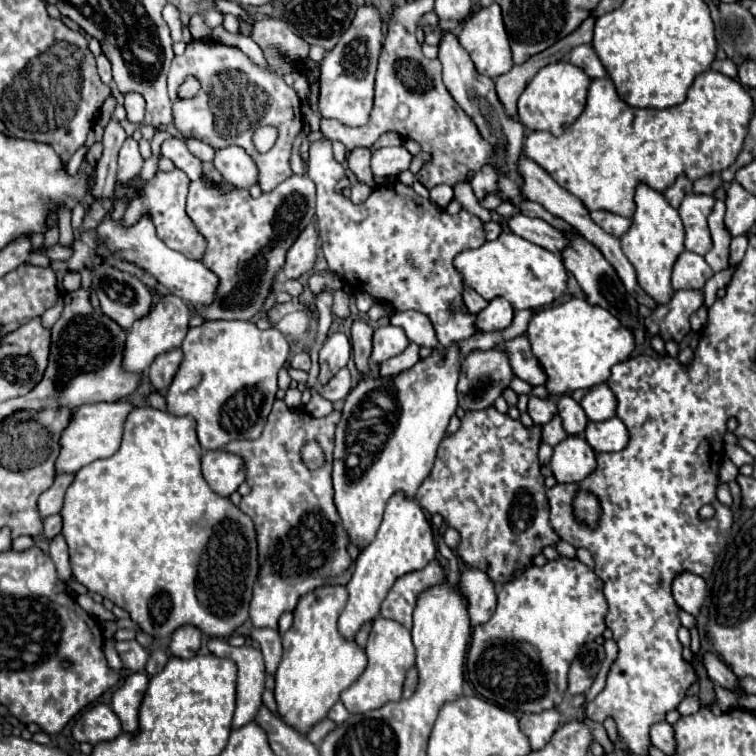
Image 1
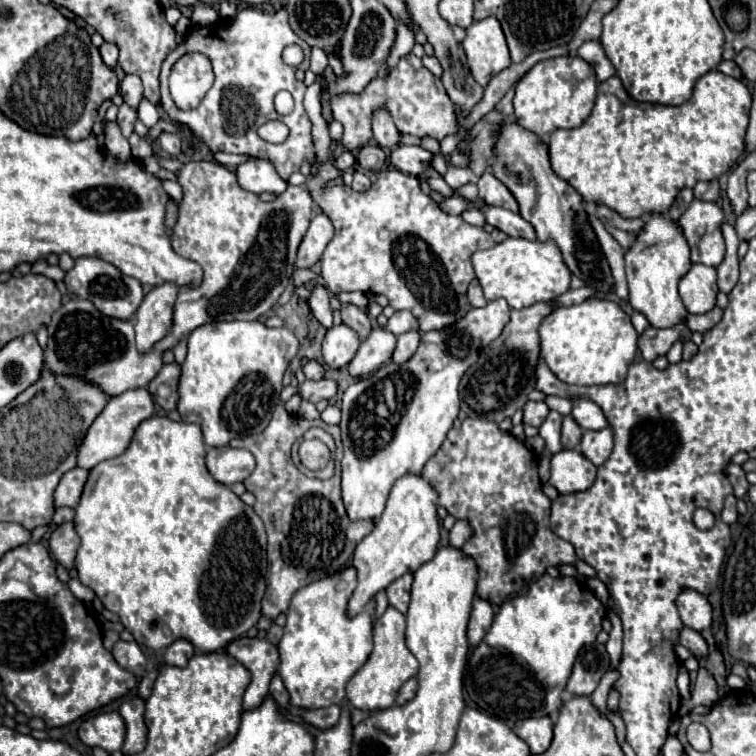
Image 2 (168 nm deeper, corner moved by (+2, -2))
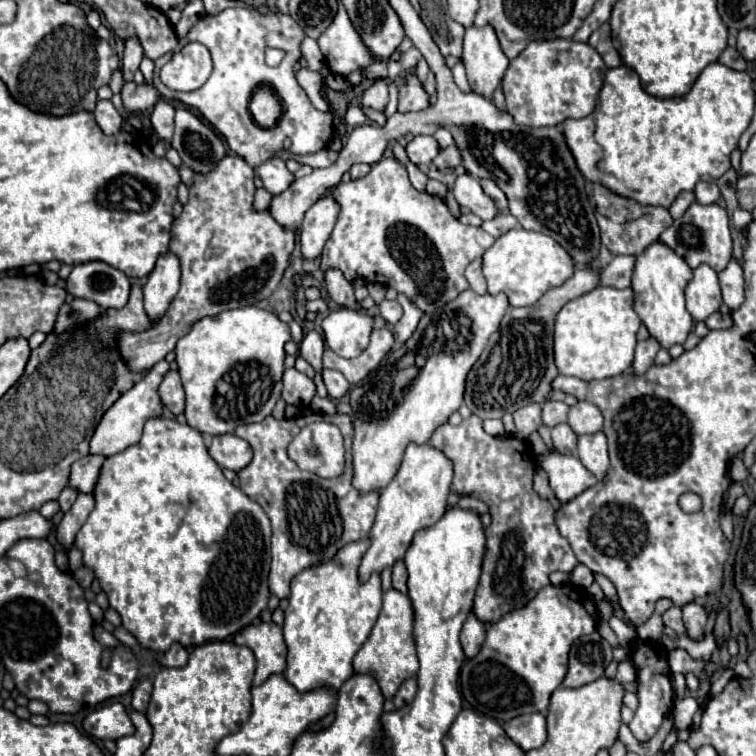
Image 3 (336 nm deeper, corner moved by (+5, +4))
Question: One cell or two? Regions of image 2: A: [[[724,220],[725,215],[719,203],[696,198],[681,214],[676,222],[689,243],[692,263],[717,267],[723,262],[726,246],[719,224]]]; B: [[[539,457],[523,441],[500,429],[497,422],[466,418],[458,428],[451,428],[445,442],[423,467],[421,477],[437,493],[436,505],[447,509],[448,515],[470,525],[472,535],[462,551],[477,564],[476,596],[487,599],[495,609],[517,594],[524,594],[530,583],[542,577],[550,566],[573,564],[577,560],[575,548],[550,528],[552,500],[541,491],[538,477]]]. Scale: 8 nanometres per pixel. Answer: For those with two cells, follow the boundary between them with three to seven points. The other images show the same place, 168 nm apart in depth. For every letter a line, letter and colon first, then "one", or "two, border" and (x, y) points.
A: one
B: one

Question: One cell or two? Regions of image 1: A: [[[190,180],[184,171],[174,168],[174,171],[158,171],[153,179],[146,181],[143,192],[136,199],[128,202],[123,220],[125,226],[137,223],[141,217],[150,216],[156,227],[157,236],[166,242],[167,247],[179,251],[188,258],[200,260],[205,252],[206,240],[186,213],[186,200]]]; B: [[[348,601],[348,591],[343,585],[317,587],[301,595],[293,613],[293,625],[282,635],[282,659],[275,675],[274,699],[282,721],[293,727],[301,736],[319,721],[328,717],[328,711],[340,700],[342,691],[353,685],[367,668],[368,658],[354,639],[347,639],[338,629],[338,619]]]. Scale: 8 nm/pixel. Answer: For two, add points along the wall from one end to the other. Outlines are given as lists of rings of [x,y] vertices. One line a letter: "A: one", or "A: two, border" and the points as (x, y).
A: one
B: one

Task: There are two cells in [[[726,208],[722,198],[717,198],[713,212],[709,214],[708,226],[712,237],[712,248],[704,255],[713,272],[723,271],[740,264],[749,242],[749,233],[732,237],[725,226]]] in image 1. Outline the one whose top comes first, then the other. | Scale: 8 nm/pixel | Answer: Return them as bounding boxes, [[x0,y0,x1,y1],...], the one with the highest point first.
[[704,198,732,272],[730,233,749,266]]

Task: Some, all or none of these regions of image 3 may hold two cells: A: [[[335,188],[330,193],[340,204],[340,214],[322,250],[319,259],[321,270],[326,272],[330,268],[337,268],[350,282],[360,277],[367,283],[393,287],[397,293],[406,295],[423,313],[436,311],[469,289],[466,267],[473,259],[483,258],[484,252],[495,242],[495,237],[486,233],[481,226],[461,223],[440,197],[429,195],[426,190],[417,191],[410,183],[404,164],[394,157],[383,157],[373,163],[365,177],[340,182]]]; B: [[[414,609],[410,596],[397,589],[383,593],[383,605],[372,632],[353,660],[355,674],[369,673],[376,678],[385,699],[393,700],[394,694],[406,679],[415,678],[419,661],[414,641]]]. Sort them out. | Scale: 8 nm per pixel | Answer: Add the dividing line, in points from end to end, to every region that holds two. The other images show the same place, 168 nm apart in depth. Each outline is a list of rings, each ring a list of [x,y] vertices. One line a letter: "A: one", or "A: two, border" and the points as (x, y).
A: one
B: one

